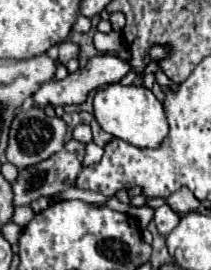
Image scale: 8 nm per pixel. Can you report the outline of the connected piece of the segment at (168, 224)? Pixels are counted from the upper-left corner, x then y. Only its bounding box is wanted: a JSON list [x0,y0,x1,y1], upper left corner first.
[154,205,180,235]

